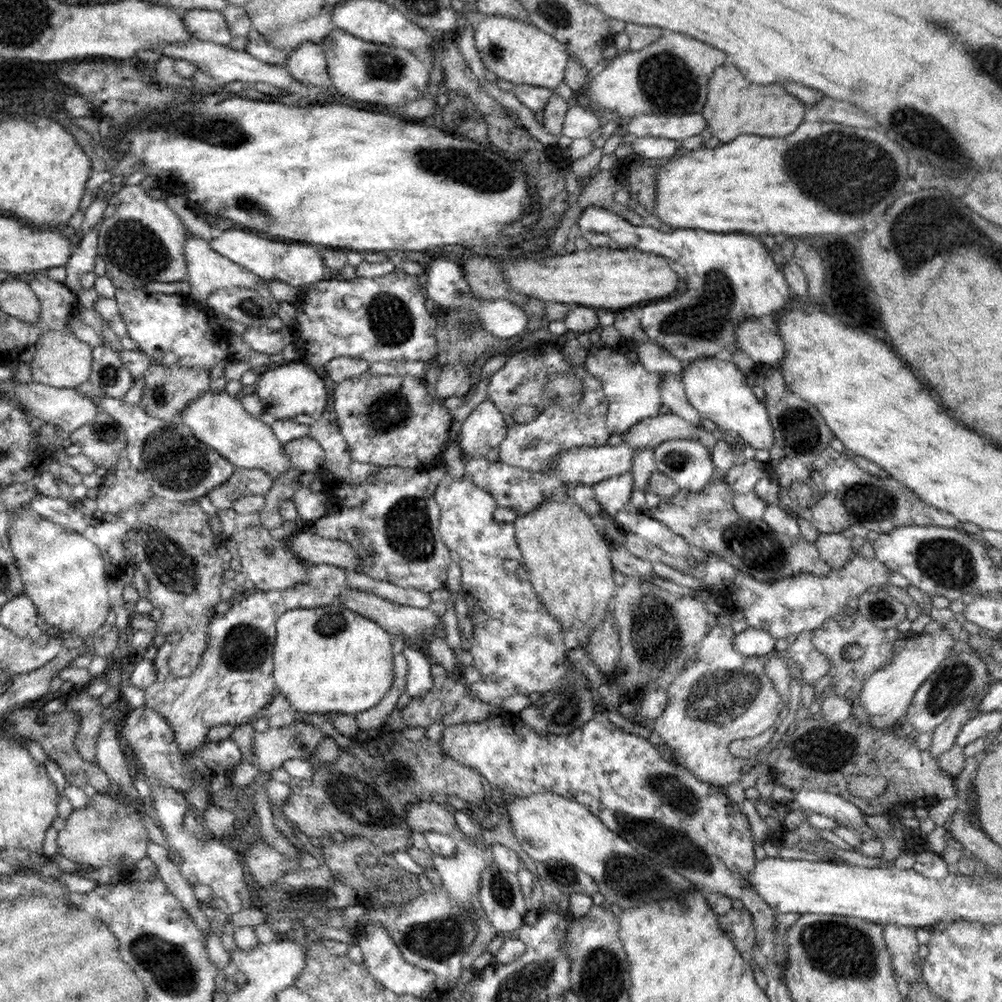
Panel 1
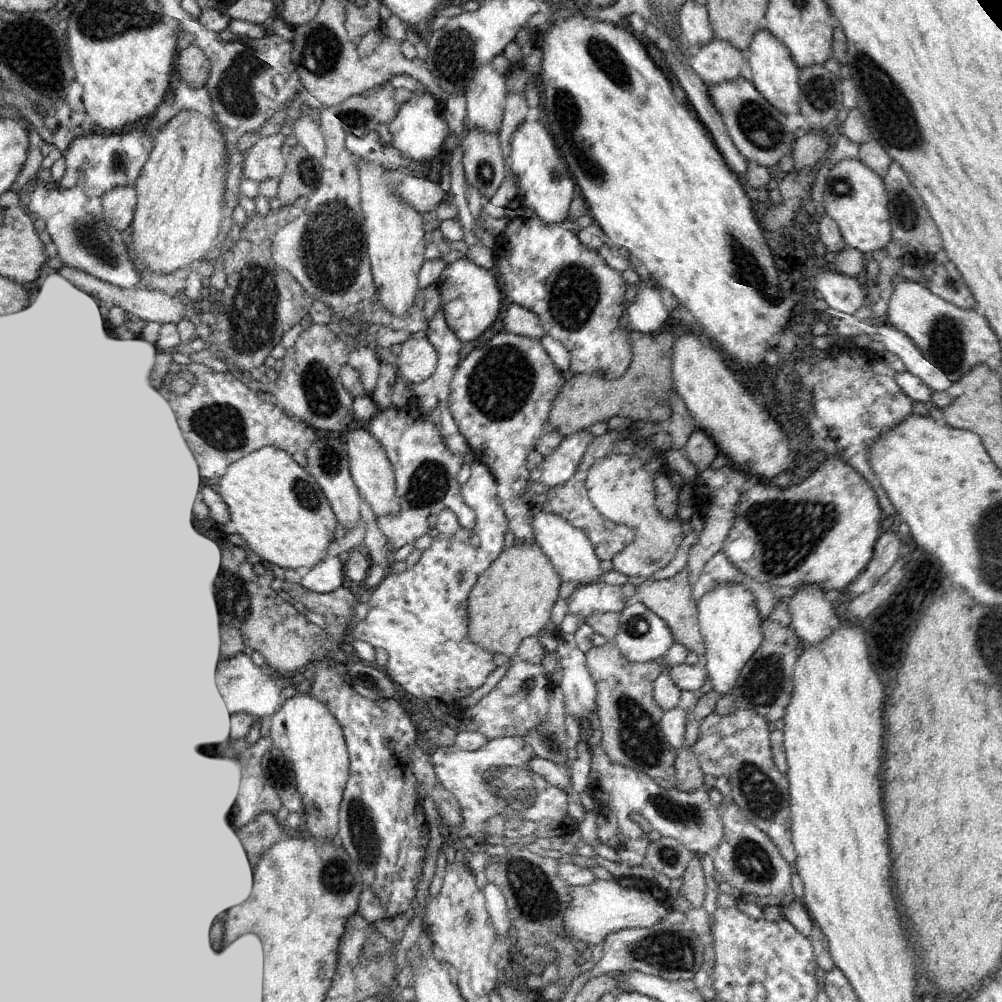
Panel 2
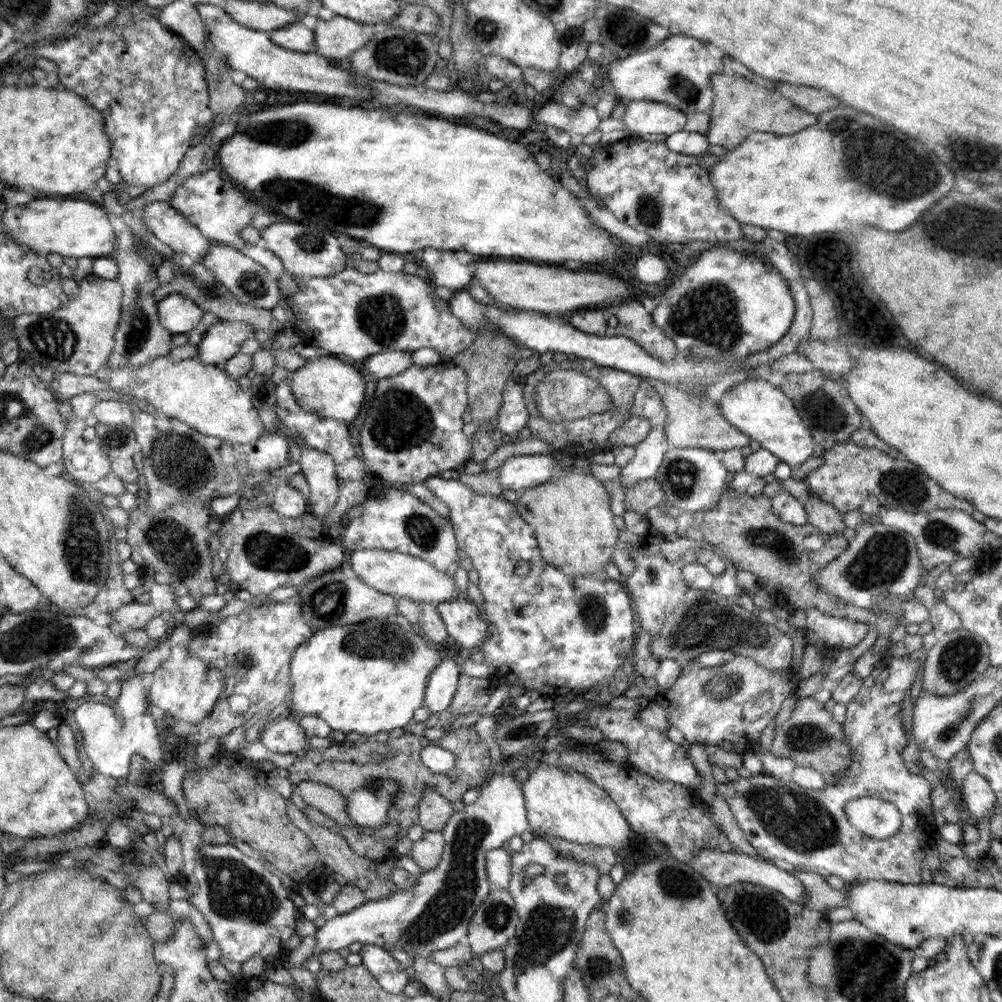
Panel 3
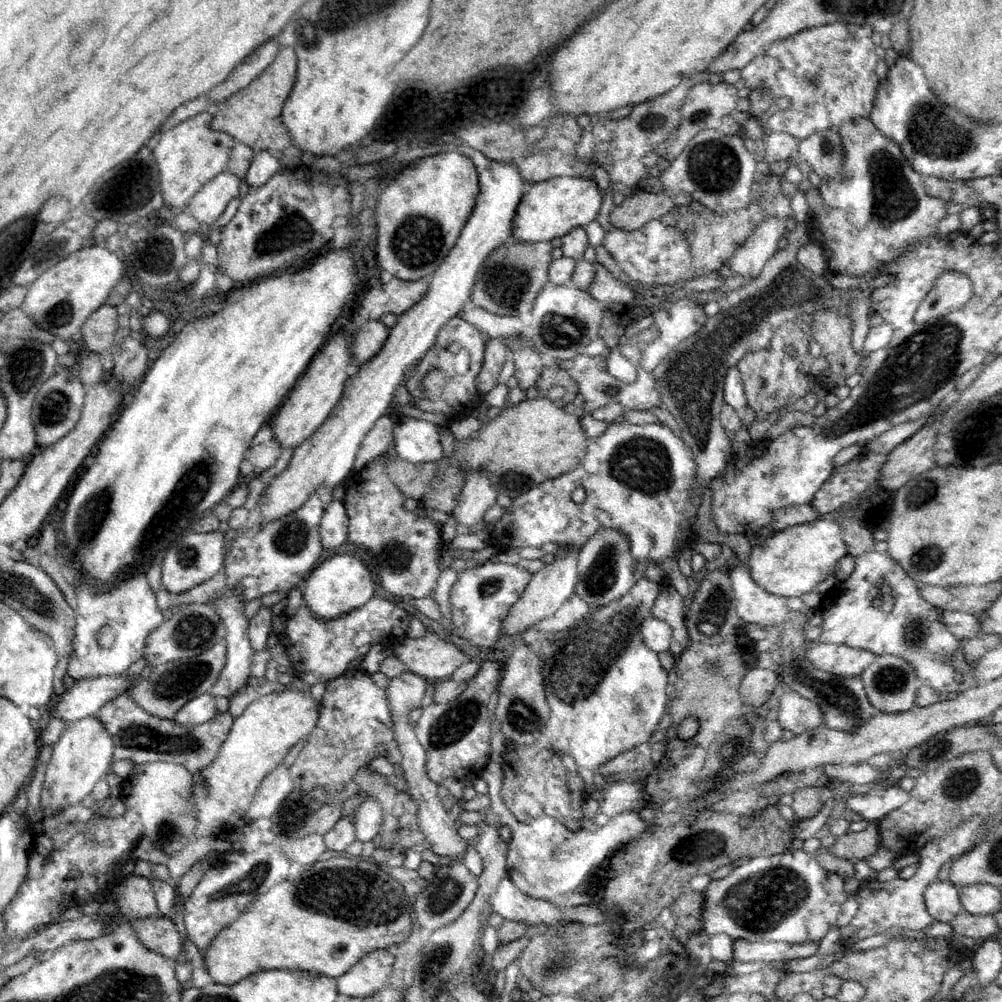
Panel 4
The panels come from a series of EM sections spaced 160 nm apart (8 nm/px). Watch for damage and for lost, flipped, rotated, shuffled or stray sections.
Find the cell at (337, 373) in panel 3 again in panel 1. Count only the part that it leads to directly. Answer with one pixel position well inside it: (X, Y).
(288, 390)

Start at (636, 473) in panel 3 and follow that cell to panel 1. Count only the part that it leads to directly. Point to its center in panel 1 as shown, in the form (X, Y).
(612, 495)

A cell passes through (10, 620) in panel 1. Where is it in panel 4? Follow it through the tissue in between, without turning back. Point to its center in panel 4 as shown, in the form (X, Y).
(369, 976)

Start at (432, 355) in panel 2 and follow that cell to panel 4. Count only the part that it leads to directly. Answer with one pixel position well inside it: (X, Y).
(429, 657)

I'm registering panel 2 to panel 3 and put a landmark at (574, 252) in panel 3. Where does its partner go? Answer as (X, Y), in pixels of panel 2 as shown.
(758, 390)

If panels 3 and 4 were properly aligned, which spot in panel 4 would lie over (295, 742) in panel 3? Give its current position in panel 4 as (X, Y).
(635, 788)

